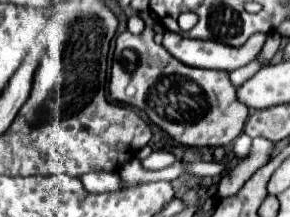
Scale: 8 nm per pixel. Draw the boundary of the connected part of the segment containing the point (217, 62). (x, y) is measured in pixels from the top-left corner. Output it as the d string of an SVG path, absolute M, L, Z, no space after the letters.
M164 32L164 48L186 66L214 68L214 70L236 70L246 66L258 56L266 42L266 36L250 36L242 48L230 48L216 40L192 40L176 32Z

